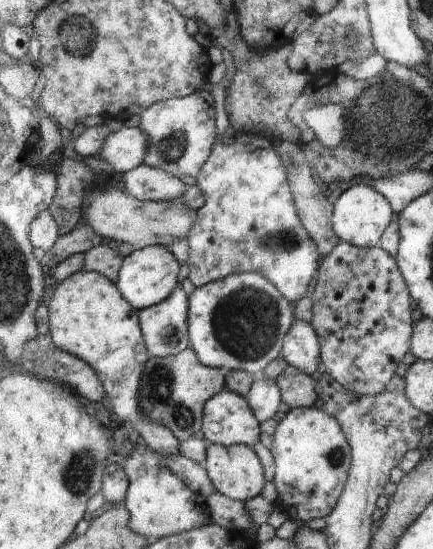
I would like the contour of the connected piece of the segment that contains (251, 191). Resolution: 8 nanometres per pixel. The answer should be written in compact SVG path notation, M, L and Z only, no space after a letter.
M246 133L231 134L228 141L215 145L214 152L195 180L206 201L197 210L195 227L187 238L190 248L187 268L191 282L198 287L231 273L258 272L275 284L287 300L297 303L302 299L317 270L320 254L314 239L302 224L297 206L293 206L294 195L287 168L269 139Z

